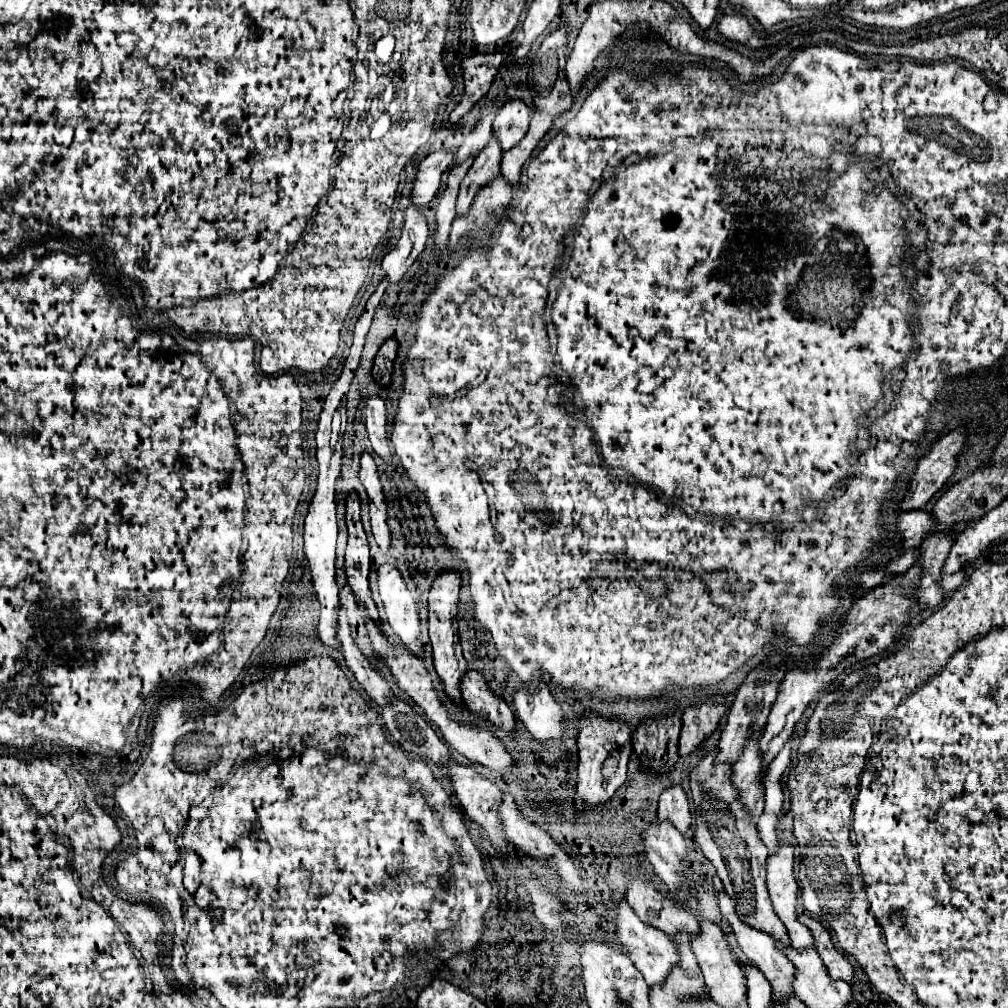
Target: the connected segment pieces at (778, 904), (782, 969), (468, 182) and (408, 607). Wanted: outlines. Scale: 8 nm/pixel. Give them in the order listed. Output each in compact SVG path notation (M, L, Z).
M779 843L779 849L767 855L767 889L777 917L783 921L783 925L789 931L791 943L803 949L813 945L807 927L797 921L797 913L795 913L799 885L793 875L793 861L795 861L793 845L789 843Z
M719 891L717 897L719 897L721 913L731 923L731 929L737 937L739 947L743 949L751 965L757 967L767 977L767 981L771 981L771 987L775 989L775 997L781 999L783 995L791 995L793 993L791 961L775 953L775 943L771 941L769 933L753 929L739 919L739 915L735 913L735 899L731 895L727 895L725 891Z
M491 137L489 145L475 157L473 165L469 167L465 179L461 181L459 197L457 197L457 215L465 215L473 205L477 193L489 185L493 179L499 177L499 145L495 145L495 137Z
M385 563L377 571L379 579L379 593L387 611L387 621L393 633L415 653L423 659L423 643L421 643L421 619L417 613L417 603L411 591L407 589L401 573Z

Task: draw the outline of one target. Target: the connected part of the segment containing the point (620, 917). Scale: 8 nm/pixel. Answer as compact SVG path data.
M617 901L617 915L615 915L615 925L617 925L617 941L627 947L629 951L629 957L631 961L635 963L635 967L643 973L645 981L649 985L655 985L655 983L663 983L667 973L673 969L673 965L677 963L677 953L675 953L675 947L671 943L671 939L667 935L663 935L663 931L651 927L651 925L645 925L637 915L635 911L629 907L627 901Z

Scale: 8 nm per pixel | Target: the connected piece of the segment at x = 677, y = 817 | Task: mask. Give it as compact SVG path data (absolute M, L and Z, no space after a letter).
M673 785L661 793L657 817L669 819L681 833L687 833L691 825L691 813L689 813L689 801L683 787Z

